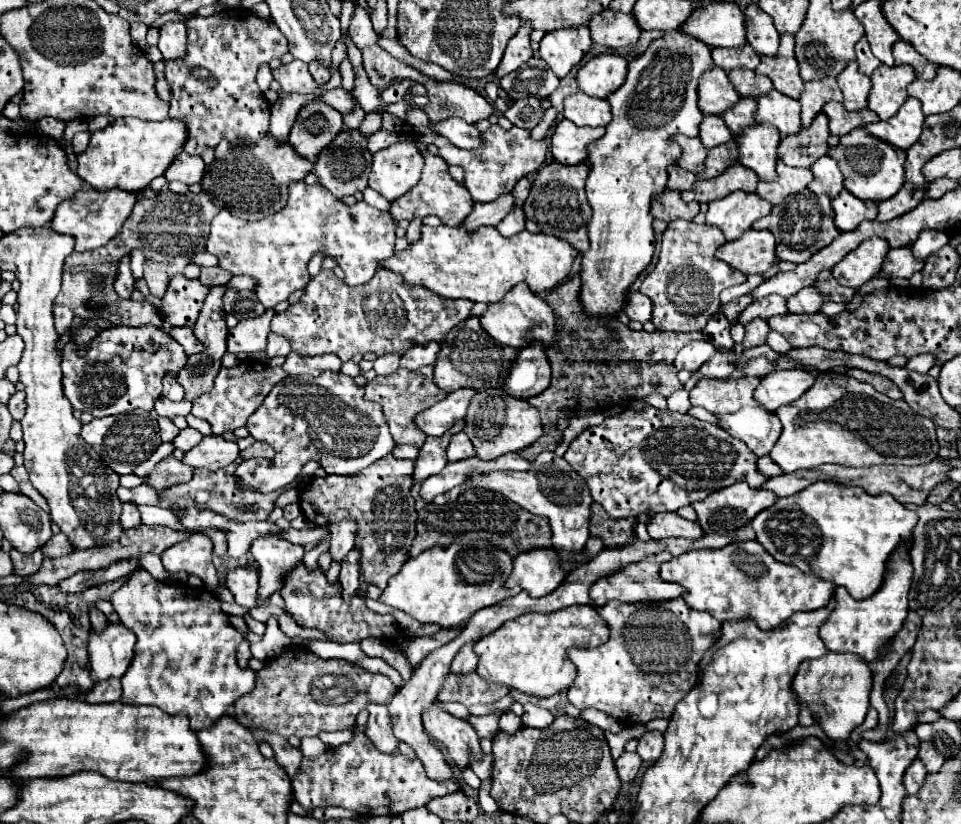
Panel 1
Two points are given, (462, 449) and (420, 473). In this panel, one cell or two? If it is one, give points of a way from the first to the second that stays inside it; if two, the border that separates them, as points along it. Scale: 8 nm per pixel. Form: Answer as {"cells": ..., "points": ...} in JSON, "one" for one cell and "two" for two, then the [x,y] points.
{"cells":"two","points":[[448,462],[446,449],[449,445],[450,439],[455,434],[458,434],[460,431],[464,431]]}

